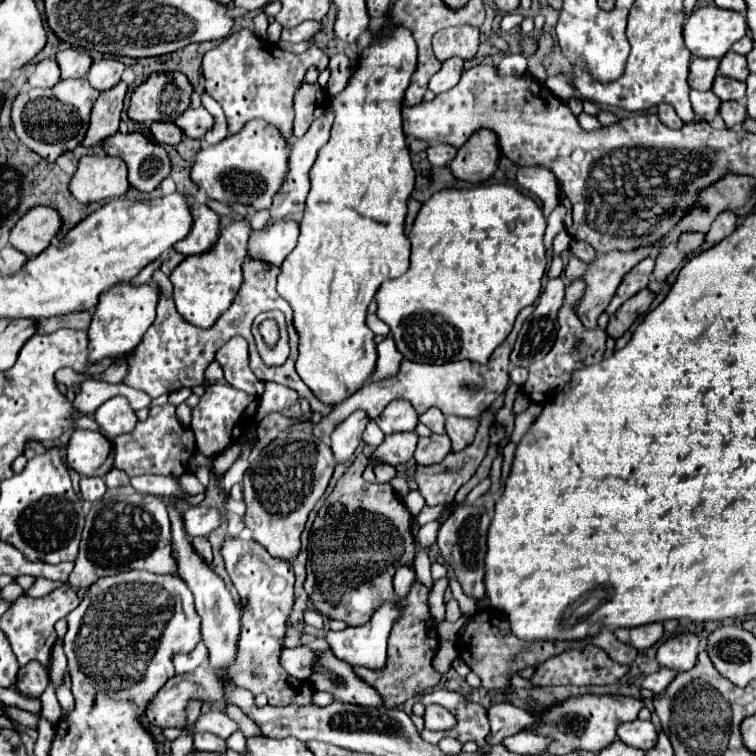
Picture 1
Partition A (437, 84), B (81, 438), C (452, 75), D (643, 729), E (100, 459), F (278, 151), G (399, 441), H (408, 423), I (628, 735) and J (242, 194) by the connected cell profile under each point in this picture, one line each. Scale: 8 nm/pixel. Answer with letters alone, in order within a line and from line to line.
A C
B E
D I
F J
G
H

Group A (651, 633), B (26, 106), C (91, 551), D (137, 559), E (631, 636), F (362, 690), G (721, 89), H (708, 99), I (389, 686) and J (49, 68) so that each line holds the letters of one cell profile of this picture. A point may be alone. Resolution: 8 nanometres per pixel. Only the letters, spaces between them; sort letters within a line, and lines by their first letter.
A E
B
C D
F
G
H
I
J

